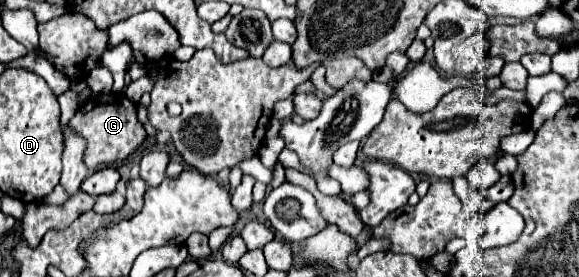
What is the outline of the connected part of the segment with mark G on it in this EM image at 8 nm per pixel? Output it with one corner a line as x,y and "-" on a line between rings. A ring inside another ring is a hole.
124,92
96,94
96,96
88,98
84,102
84,106
78,108
78,112
68,122
68,126
76,134
82,134
82,138
86,138
84,164
88,170
122,162
146,140
146,128
138,120
138,108

